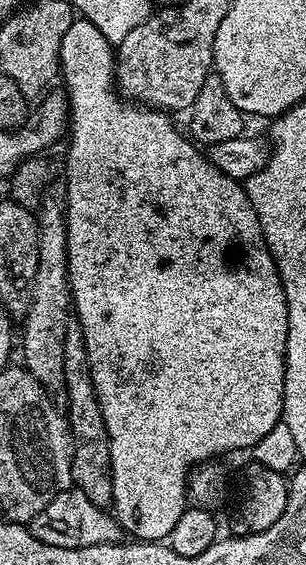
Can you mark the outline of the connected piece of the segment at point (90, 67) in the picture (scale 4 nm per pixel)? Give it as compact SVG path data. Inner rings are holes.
M75 19L71 23L71 27L67 27L67 35L63 35L63 43L61 44L59 73L62 78L65 76L63 89L69 99L69 123L71 126L71 132L67 137L69 150L65 153L65 197L63 196L65 230L67 231L67 255L69 256L71 309L75 314L75 320L81 324L83 343L87 347L87 363L91 367L91 379L95 383L95 395L99 399L99 407L103 411L103 423L107 423L107 435L111 443L111 475L113 476L113 504L111 509L122 530L128 536L129 533L133 536L130 538L136 539L141 543L161 543L168 538L169 532L175 527L175 523L179 523L179 515L185 513L187 508L187 482L191 476L191 470L202 463L221 459L217 457L223 456L224 453L233 453L236 449L252 450L254 445L259 443L273 427L282 422L281 412L283 411L283 391L285 390L285 348L287 347L287 331L289 330L285 288L281 282L281 273L277 270L275 259L265 242L261 224L253 210L253 204L245 193L244 184L239 181L233 181L227 175L223 175L223 171L216 169L209 162L208 156L184 132L181 134L173 126L173 121L169 118L172 116L168 112L148 107L134 107L128 100L122 98L115 80L115 46L105 38L103 31L99 31L99 27L95 27L95 23L84 19Z

